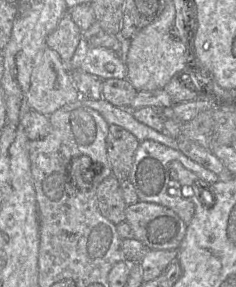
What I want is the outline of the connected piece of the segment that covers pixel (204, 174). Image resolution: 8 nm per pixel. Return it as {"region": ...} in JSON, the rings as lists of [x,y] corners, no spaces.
{"region":[[[144,140],[139,143],[128,180],[134,186],[140,202],[165,206],[174,211],[188,225],[194,216],[195,206],[192,201],[182,197],[179,182],[170,178],[168,165],[172,161],[179,161],[186,169],[192,171],[205,182],[213,184],[219,181],[219,177],[215,173],[194,162],[179,149],[170,148],[153,140]]]}

